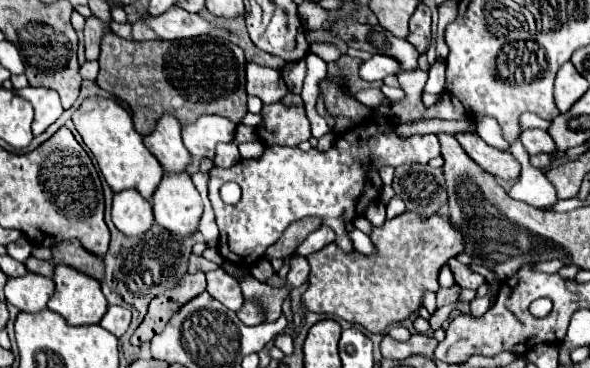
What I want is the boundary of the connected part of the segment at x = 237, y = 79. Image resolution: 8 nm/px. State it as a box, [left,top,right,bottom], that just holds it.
[97,29,247,135]

